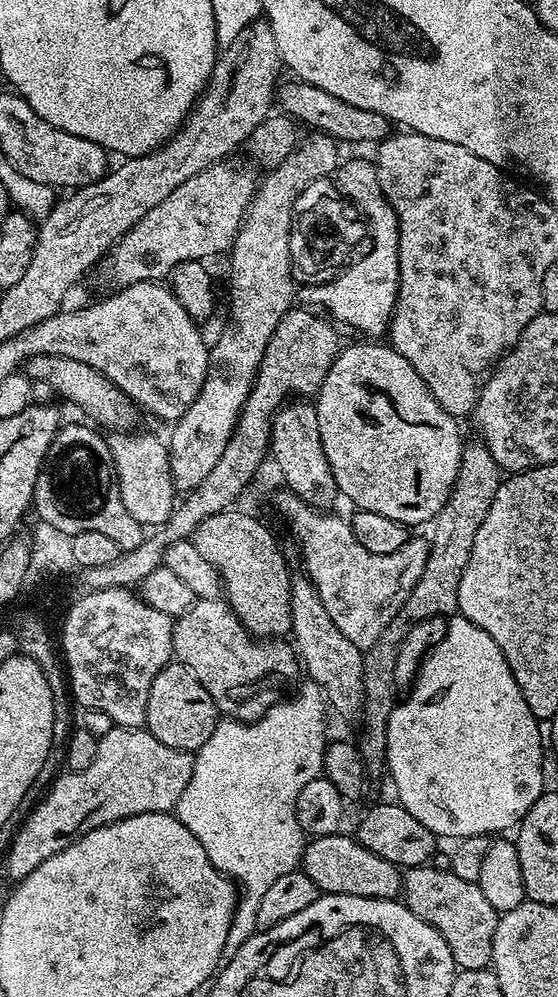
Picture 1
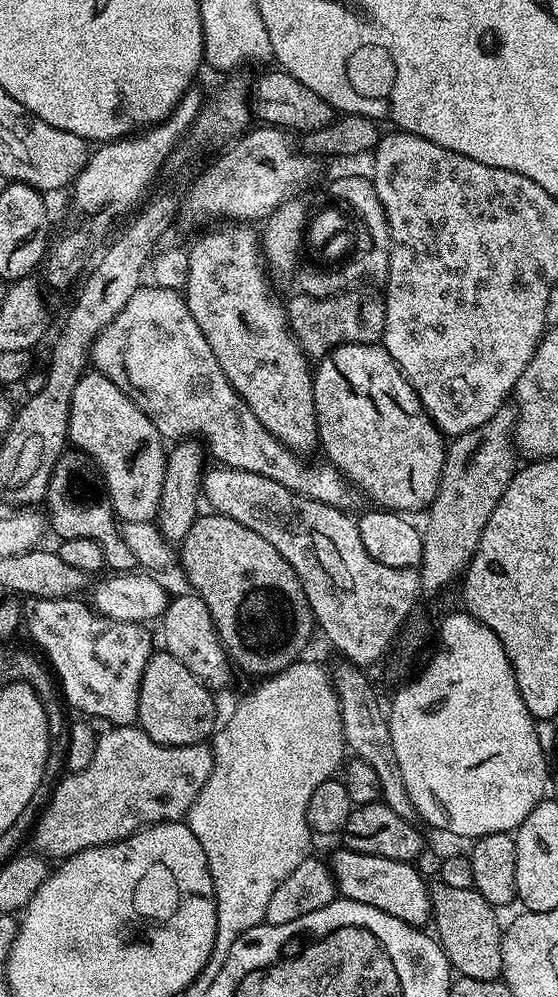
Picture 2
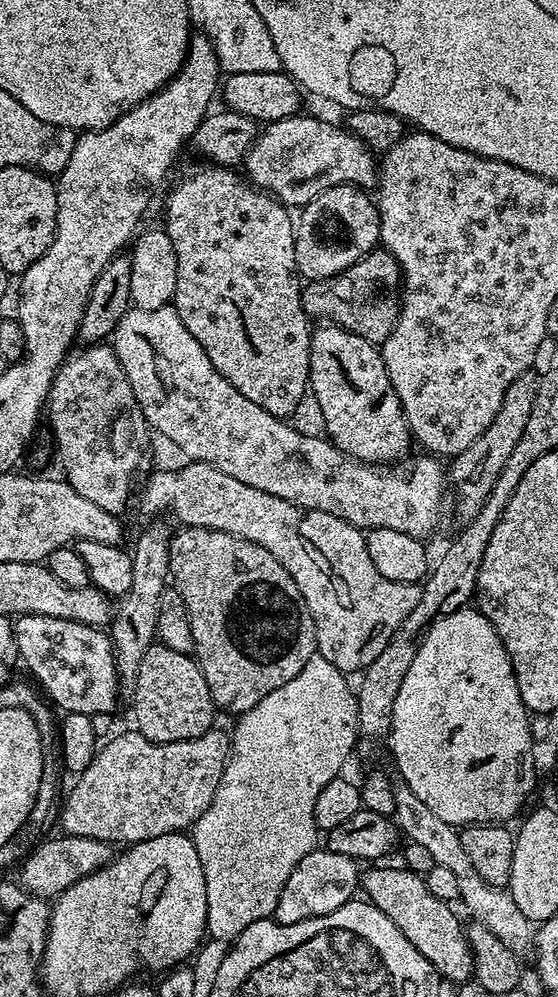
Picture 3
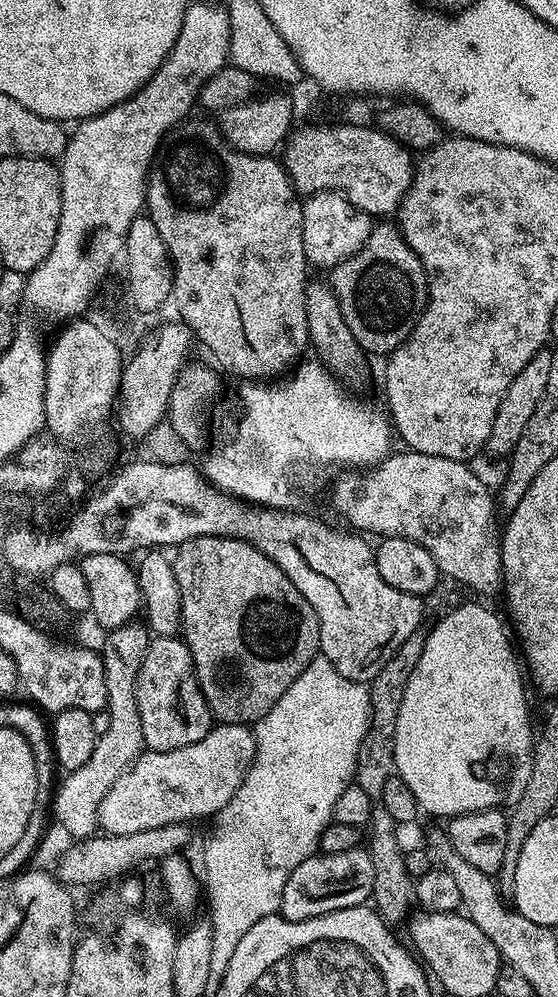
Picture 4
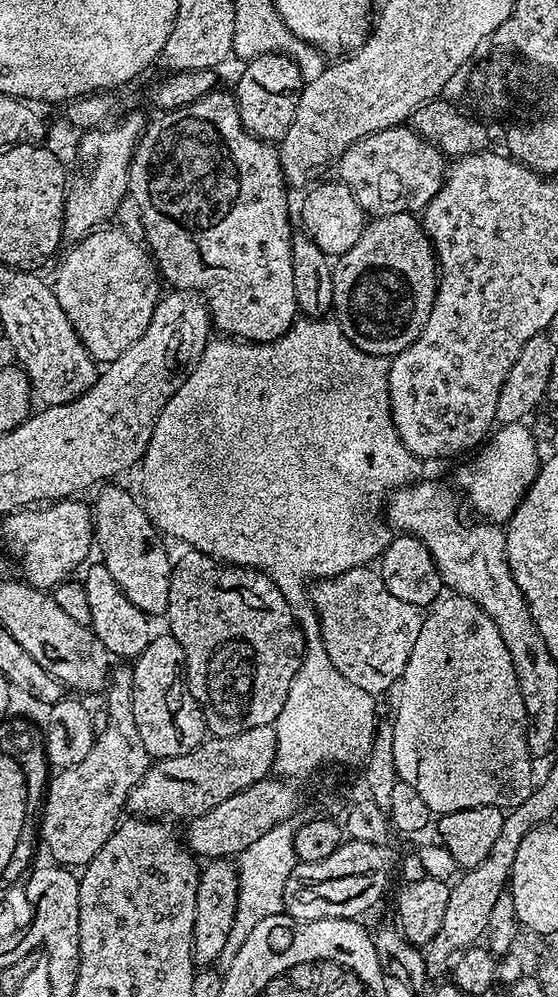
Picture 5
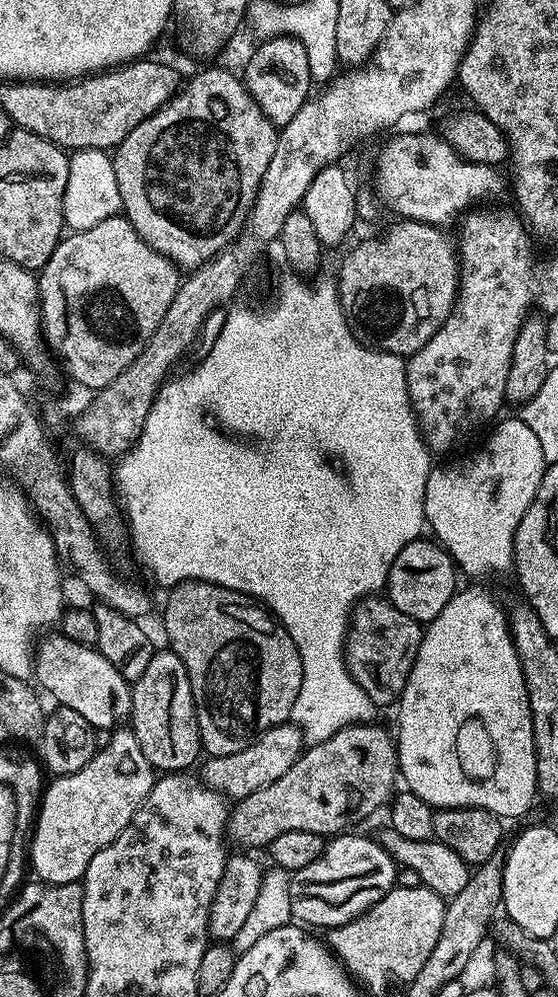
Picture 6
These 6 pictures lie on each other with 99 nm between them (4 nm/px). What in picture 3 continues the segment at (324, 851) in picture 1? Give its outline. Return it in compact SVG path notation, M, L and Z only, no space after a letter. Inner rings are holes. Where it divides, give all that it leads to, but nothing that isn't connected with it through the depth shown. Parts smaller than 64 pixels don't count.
M372 866L369 867L372 868L369 872L363 873L362 892L368 903L373 904L378 910L382 910L386 914L386 918L390 918L394 922L394 926L398 926L398 930L402 930L402 934L406 934L406 938L410 938L410 942L414 942L418 954L425 956L445 981L469 981L474 974L471 945L468 942L465 925L460 925L459 918L452 913L453 905L449 901L434 898L434 894L430 894L430 890L426 886L424 877L419 876L417 872L409 872L403 866L380 867L384 866Z

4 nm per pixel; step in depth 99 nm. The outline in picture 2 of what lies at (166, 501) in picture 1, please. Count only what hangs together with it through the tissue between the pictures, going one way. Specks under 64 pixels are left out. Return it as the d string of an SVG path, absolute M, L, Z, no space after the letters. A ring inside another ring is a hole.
M85 371L77 382L70 402L67 439L73 449L84 452L88 459L95 463L106 499L111 502L113 512L121 521L155 521L158 502L162 498L166 441L154 426L154 422L150 422L150 418L146 418L144 411L101 372Z

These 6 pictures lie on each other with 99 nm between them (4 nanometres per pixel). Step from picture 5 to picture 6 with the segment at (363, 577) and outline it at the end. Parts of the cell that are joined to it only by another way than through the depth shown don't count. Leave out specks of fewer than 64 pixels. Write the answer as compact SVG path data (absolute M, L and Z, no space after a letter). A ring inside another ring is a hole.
M365 598L356 605L352 619L348 625L348 638L344 645L344 659L348 662L348 672L366 690L366 694L378 706L395 705L406 686L406 678L410 678L410 670L414 666L414 658L418 654L418 646L424 637L420 621L402 614L384 598Z

